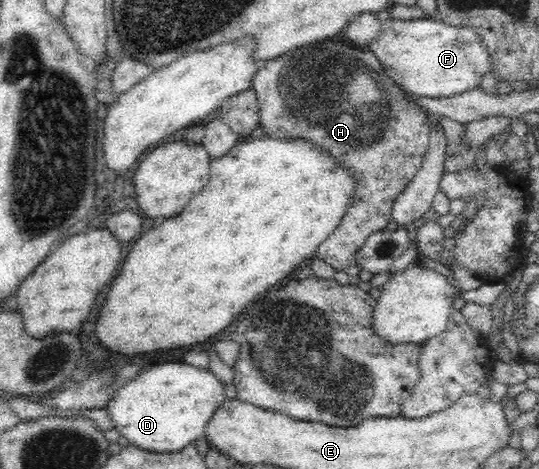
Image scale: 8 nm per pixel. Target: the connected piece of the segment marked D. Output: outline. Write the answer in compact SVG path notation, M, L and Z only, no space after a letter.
M166 362L154 368L142 370L127 384L117 387L111 399L105 404L111 423L120 437L124 436L129 444L152 452L178 452L196 439L204 438L204 429L212 413L220 406L224 398L222 384L208 368L194 367L182 362Z

